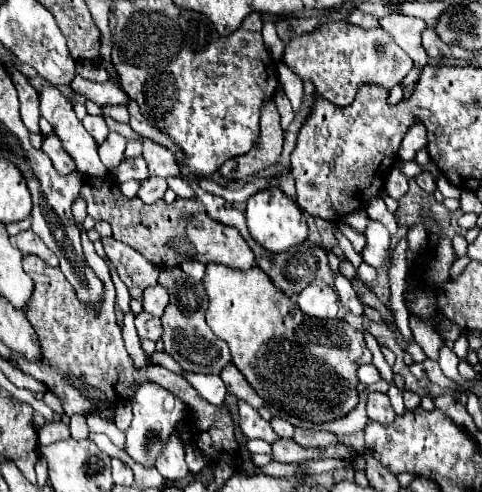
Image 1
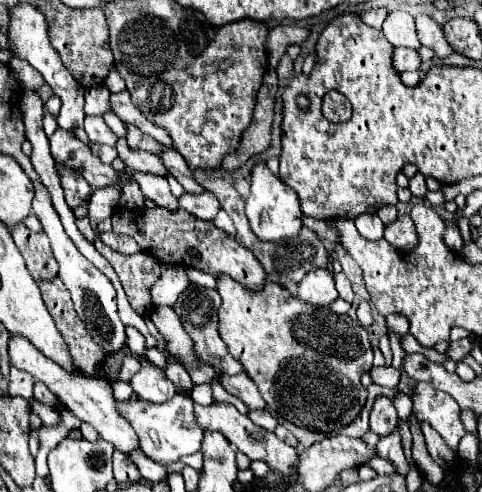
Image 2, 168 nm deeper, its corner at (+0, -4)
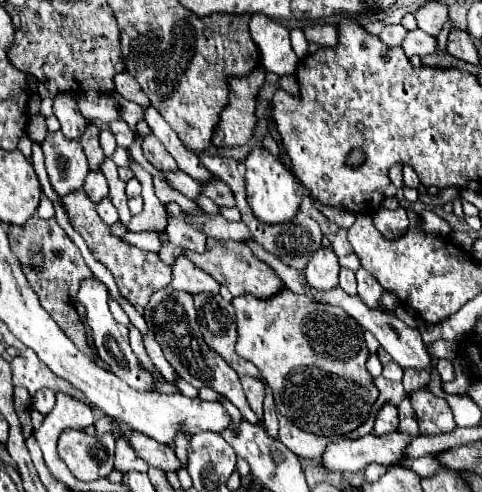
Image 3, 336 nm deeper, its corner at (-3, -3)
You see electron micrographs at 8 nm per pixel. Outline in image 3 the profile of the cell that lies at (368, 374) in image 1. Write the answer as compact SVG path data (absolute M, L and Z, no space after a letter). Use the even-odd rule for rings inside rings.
M390 361L384 365L382 375L390 381L402 381L402 367L398 367L398 365L394 365L394 361Z

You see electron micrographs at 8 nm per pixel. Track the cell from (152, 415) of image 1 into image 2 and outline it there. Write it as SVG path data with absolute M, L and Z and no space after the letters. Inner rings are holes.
M149 362L143 364L143 368L131 378L133 392L137 394L139 400L151 402L151 404L161 404L167 402L175 396L175 386L171 380L163 376L163 372Z

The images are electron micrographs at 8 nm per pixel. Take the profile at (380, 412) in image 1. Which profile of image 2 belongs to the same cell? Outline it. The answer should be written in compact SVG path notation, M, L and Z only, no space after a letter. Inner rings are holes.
M379 396L373 404L371 416L369 416L369 426L375 434L379 436L387 436L397 428L397 410L391 402L391 398L387 396Z

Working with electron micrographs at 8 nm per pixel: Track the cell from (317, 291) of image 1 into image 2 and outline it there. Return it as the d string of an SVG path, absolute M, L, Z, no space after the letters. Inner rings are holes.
M311 270L299 284L299 298L315 308L329 308L337 298L333 274L329 270Z

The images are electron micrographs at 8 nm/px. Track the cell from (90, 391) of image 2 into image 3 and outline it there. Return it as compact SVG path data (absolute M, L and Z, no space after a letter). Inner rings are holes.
M128 433L124 435L130 445L134 445L134 451L138 453L138 457L142 457L148 465L152 467L158 467L162 471L178 471L182 467L180 459L176 457L176 453L172 451L172 447L168 445L162 445L150 437L146 437L144 433Z

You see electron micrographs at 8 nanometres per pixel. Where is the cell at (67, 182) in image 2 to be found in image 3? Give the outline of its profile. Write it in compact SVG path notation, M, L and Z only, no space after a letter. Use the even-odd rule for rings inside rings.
M60 131L48 133L42 151L48 179L60 197L82 187L88 175L88 161L80 141L70 141Z

